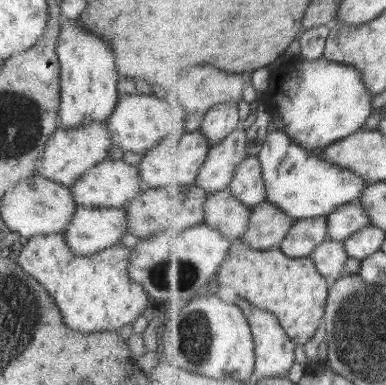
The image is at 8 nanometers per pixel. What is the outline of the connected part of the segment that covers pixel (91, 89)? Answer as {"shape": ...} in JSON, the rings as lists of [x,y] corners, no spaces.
{"shape":[[[62,17],[57,52],[60,66],[58,128],[76,129],[89,123],[105,122],[118,103],[116,60],[111,45],[87,31],[79,21]]]}

